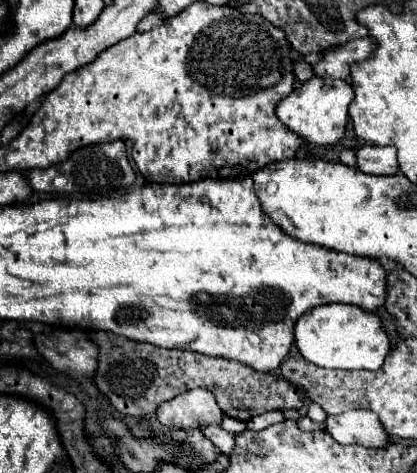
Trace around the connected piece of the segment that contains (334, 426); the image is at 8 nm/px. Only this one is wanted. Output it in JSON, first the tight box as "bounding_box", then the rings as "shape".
{"bounding_box":[324,409,390,447],"shape":[[[364,409],[330,415],[326,417],[324,425],[326,431],[342,445],[358,443],[364,447],[384,447],[390,443],[390,437],[384,433],[384,427],[380,427],[380,421],[376,421],[376,415]]]}

